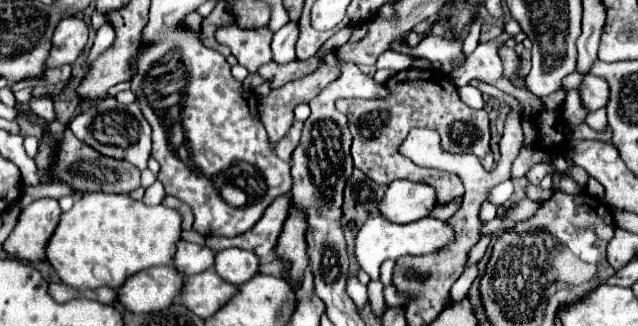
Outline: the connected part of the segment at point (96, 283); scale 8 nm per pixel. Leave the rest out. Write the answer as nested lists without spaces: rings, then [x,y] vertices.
[[[90,193],[78,199],[68,213],[62,213],[46,257],[58,277],[74,289],[86,291],[104,285],[118,289],[138,271],[170,265],[180,233],[180,213],[176,209],[164,205],[148,207],[142,201],[134,201],[130,195]]]

